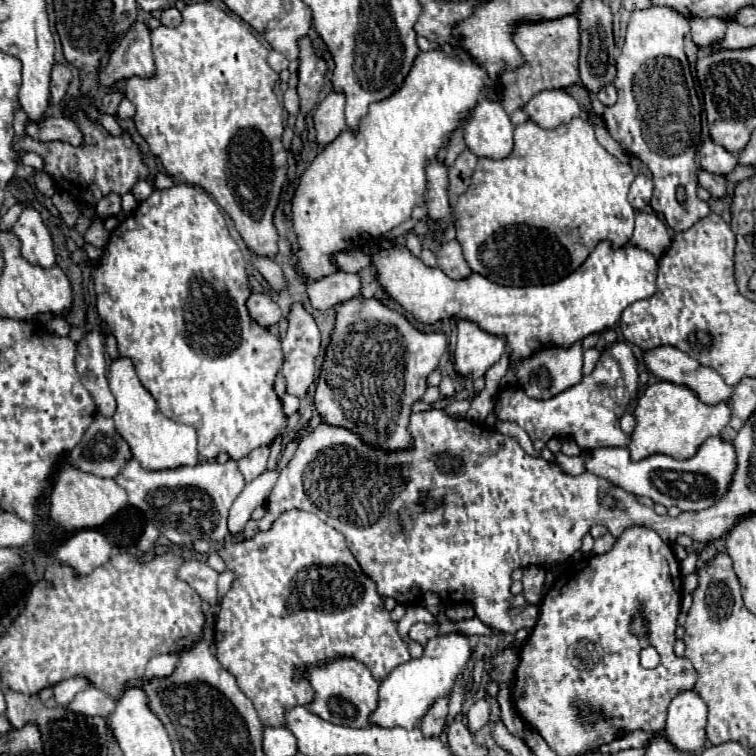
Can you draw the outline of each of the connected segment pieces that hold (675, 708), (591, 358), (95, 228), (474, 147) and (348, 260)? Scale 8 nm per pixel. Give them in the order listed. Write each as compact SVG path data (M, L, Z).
M694 691L678 693L668 705L664 737L682 753L698 755L706 743L706 703Z
M588 349L588 351L584 351L584 373L586 373L586 375L594 369L594 365L598 363L598 359L600 359L600 351L598 351L598 349Z
M94 219L94 221L92 221L92 225L90 225L88 233L84 235L84 239L86 239L88 243L92 243L94 247L98 247L98 249L102 249L102 247L106 245L108 231L102 227L102 219Z
M480 101L464 125L466 147L488 159L504 159L512 151L514 125L508 113L496 101Z
M364 249L364 251L346 251L342 255L334 255L334 265L336 265L338 271L358 273L360 269L370 265L368 249Z

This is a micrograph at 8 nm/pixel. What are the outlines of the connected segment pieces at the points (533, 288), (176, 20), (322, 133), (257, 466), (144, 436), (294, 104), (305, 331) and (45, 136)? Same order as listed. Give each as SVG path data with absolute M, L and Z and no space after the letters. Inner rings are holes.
M364 239L356 243L354 249L362 249L362 245L370 243L378 243L378 251L374 251L376 279L390 299L424 325L434 325L450 317L468 319L482 331L506 339L510 363L534 355L538 347L570 347L592 333L602 333L614 327L630 303L648 299L656 293L658 259L634 245L614 249L604 241L596 245L576 271L556 283L506 287L478 273L454 281L440 269L426 267L406 245L390 239Z
M170 7L170 9L164 9L162 11L162 17L160 17L162 25L168 25L168 27L176 27L182 23L182 15L176 7Z
M330 91L316 107L314 127L316 127L316 143L318 145L332 143L340 135L340 131L346 129L344 103L346 103L346 97L342 91Z
M258 447L258 449L254 449L250 455L246 455L246 457L242 457L242 459L238 461L238 467L240 467L246 483L250 483L252 479L256 479L260 473L266 471L268 455L270 455L268 447Z
M120 357L110 365L108 383L110 383L110 391L114 393L116 405L118 405L116 413L114 413L116 431L130 445L130 451L132 451L134 459L144 469L166 471L166 469L178 469L178 467L184 467L184 465L196 465L198 463L196 429L190 427L190 425L180 425L180 423L164 417L158 411L156 401L138 381L134 365L132 365L130 359Z
M288 89L284 93L284 107L290 115L298 113L298 93L296 93L296 89Z
M292 303L286 319L288 319L288 331L286 331L286 337L282 339L282 349L284 349L282 373L286 377L288 393L296 395L296 397L304 397L308 387L314 383L314 373L316 373L314 359L320 353L322 337L320 337L320 331L318 331L318 325L316 325L314 317L304 309L302 303Z
M46 117L40 123L28 123L26 133L36 141L66 141L70 145L82 145L82 133L70 117Z

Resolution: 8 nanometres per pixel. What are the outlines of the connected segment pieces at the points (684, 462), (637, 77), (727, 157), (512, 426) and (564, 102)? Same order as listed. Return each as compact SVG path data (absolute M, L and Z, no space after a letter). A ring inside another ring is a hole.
M710 437L690 459L674 459L670 455L654 453L640 461L632 461L628 447L600 447L582 453L586 471L608 479L616 487L634 495L650 497L664 507L676 505L680 511L702 511L712 507L730 487L730 479L736 467L736 449L732 441L724 437Z
M650 7L650 9L644 9L644 11L634 11L632 13L632 17L630 17L630 23L628 23L628 31L626 31L626 41L624 41L624 47L622 47L622 53L618 55L618 59L616 59L616 69L618 69L618 75L616 75L616 81L614 81L614 87L618 89L618 103L616 105L612 105L612 107L606 107L604 109L604 121L606 121L606 127L608 127L608 133L622 145L622 149L628 153L628 155L634 155L634 157L638 157L642 163L646 163L648 165L648 169L652 171L652 175L654 175L654 191L650 201L651 203L655 203L656 209L662 209L662 213L664 213L664 219L666 219L666 223L678 233L678 231L686 231L688 227L692 227L696 221L700 221L702 217L706 217L708 213L710 213L710 209L708 209L708 203L706 201L702 201L702 199L698 199L696 197L696 187L698 187L698 167L696 167L696 161L694 161L694 157L696 157L696 147L698 147L698 141L696 141L696 137L700 137L700 115L702 115L702 107L700 107L700 103L698 103L698 95L696 95L696 89L694 89L694 79L692 79L692 75L690 75L690 69L688 69L688 57L686 57L686 53L684 53L684 35L690 31L690 25L688 25L688 19L684 17L684 15L680 15L680 13L676 13L674 9L670 9L670 7ZM678 185L682 185L684 187L684 191L686 191L686 199L680 203L678 199L676 199L676 187Z
M708 139L700 149L700 165L704 171L716 173L716 175L728 175L738 165L738 157L734 157L730 151L726 151L724 147Z
M496 418L495 427L502 434L515 438L526 453L532 455L532 457L540 457L540 453L535 450L529 435L517 424L508 421L500 421Z
M540 91L522 109L530 121L546 129L560 127L582 113L578 103L566 91Z

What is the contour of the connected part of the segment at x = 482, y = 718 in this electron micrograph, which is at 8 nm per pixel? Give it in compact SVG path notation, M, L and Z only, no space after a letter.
M478 699L472 707L470 707L470 711L468 711L468 729L474 733L474 731L478 731L480 727L484 727L486 723L488 723L488 719L490 719L490 701L486 701L486 699Z

